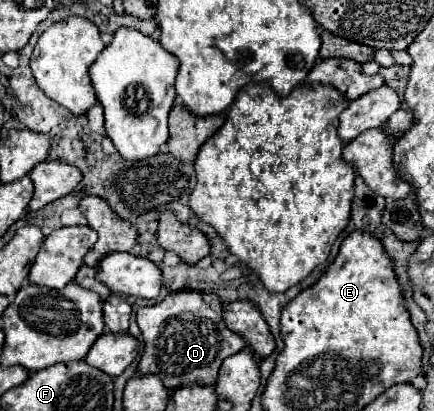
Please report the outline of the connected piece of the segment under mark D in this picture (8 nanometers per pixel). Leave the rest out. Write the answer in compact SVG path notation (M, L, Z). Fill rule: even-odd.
M197 291L167 295L161 303L137 309L137 325L145 347L137 365L141 375L157 375L169 391L185 385L215 385L225 357L245 349L245 341L227 329L217 297Z

